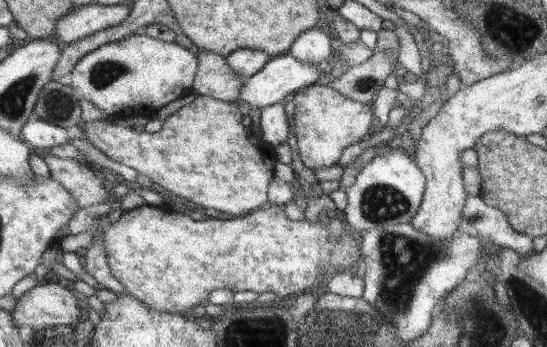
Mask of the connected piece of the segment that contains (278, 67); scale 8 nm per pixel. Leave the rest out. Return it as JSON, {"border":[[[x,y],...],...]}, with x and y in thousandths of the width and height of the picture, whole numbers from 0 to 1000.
{"border":[[[523,150],[494,170],[472,213],[453,225],[439,291],[479,320],[486,305],[516,297],[527,271],[574,245],[581,219],[581,182],[552,179]]]}

